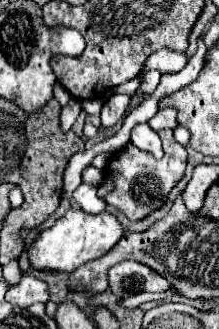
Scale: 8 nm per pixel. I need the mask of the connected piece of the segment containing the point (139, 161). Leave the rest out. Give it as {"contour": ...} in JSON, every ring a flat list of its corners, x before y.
{"contour":[[171,129,159,131,159,137,161,137,161,141,165,141,163,159,155,159,151,153,145,153,145,151,135,149,135,147,123,147,119,153,113,153,109,157,109,163,107,163,105,171,103,171,105,179,111,177,113,185,115,185,115,189,111,193,107,193,103,199,109,205,113,205,115,209,119,209,121,213,125,213,125,217,129,221,141,221,149,213,161,209,161,205,167,199,169,191,185,175,185,167,187,167,187,151,185,151,185,147,179,145,173,139]]}

